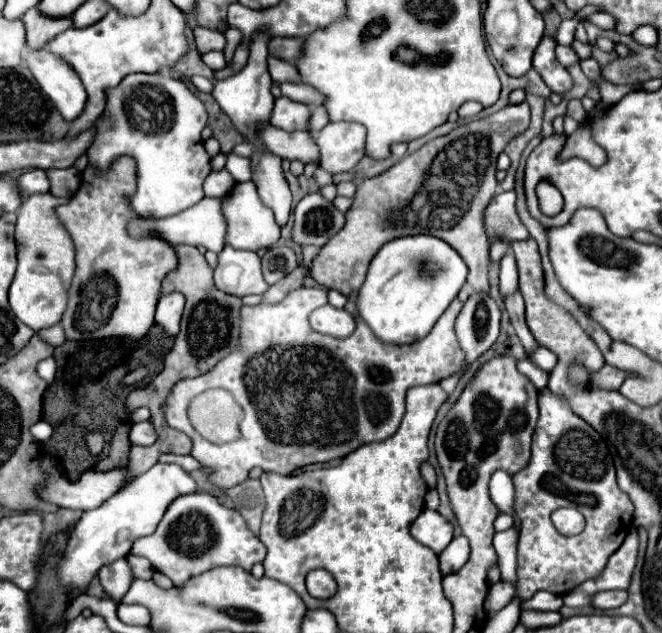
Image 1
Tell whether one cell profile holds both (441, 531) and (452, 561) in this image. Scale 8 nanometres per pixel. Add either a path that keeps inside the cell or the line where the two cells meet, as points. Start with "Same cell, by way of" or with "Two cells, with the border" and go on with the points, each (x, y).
Two cells, with the border (439, 555), (449, 545), (449, 542), (451, 542), (451, 540), (454, 537)

